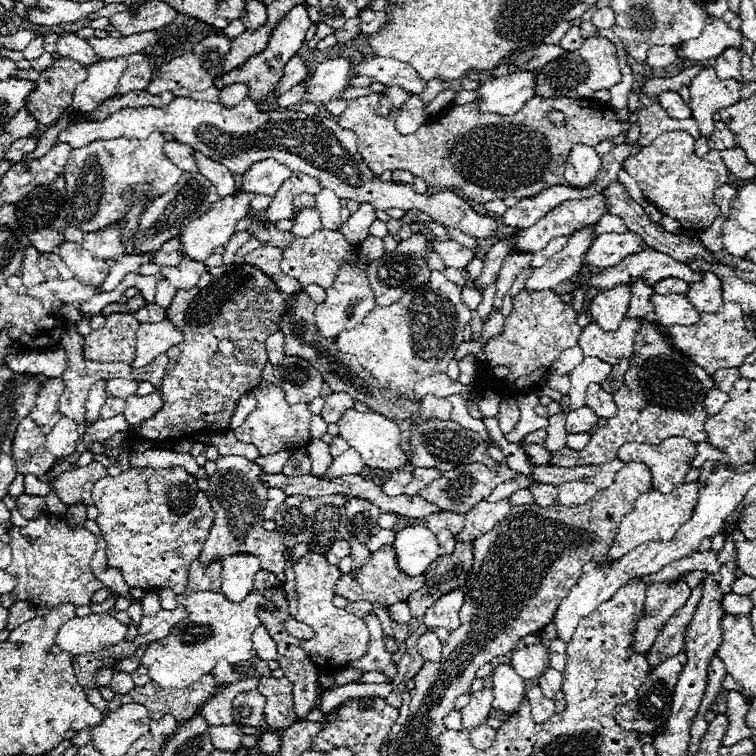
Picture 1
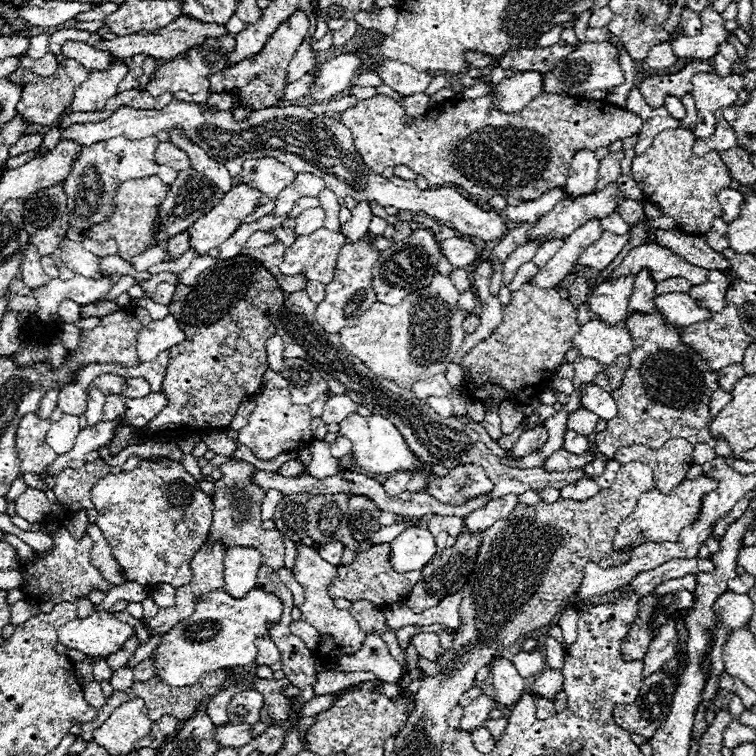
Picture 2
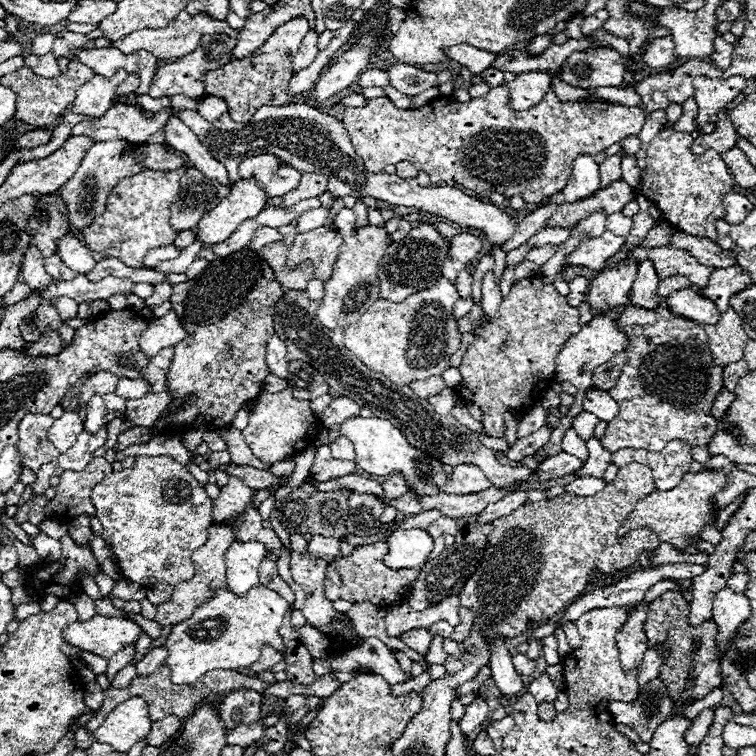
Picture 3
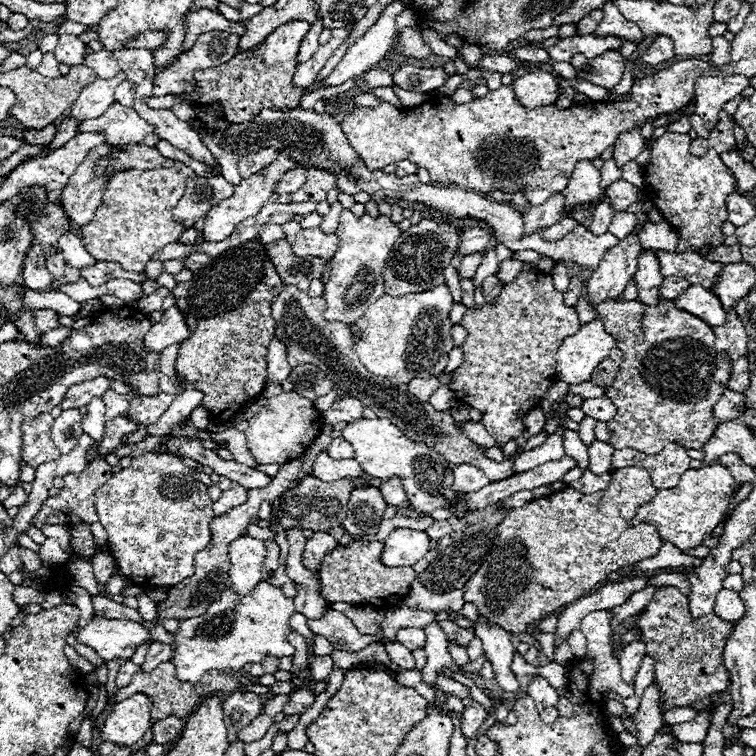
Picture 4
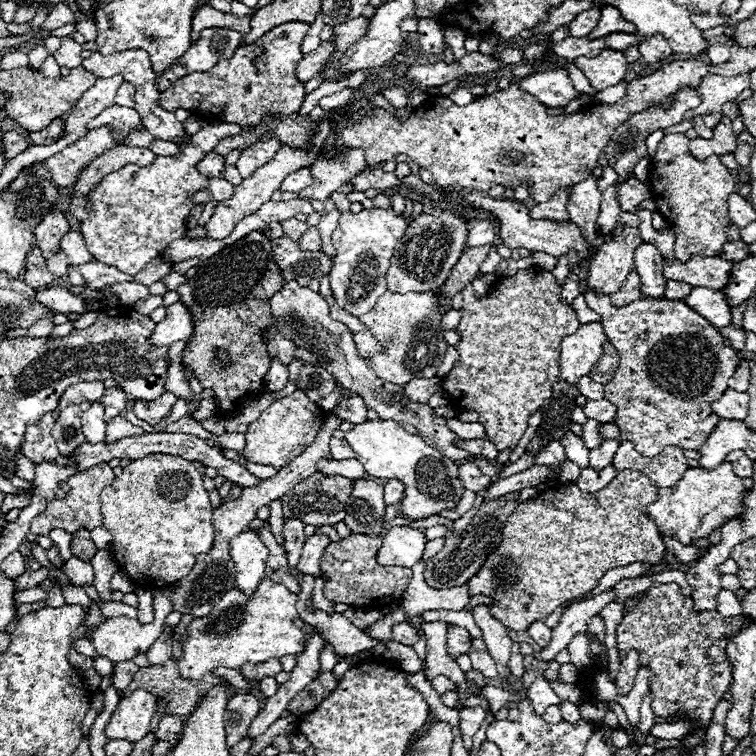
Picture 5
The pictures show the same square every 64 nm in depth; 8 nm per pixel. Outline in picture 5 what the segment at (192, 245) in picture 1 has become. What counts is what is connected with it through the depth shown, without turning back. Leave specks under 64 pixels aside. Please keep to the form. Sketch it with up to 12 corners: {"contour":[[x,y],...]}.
{"contour":[[280,146],[234,196],[216,204],[208,238],[230,236],[260,210],[288,174],[314,164],[316,152]]}

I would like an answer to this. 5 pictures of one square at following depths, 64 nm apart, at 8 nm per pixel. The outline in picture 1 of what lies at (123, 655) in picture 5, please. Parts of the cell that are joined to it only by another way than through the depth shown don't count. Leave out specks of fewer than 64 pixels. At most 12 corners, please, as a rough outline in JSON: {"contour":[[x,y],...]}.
{"contour":[[110,614],[72,618],[56,646],[68,654],[98,652],[124,640]]}

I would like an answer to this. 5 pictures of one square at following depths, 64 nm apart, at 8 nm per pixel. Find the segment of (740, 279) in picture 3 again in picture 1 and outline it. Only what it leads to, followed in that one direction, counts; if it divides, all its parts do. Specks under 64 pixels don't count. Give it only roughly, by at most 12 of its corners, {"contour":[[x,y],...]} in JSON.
{"contour":[[704,272],[690,284],[686,298],[700,314],[722,306],[722,284]]}

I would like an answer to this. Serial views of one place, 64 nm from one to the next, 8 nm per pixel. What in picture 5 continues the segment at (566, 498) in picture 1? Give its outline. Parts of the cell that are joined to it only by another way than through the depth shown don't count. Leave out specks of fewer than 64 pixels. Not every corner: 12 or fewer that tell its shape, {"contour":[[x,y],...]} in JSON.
{"contour":[[614,466],[596,472],[582,468],[574,482],[584,492],[598,492],[616,474]]}

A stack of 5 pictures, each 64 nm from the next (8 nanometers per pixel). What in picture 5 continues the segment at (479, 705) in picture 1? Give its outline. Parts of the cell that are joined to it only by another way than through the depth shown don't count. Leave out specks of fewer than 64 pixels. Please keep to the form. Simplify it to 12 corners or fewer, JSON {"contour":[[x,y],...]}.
{"contour":[[480,706],[460,710],[462,738],[468,750],[486,712]]}

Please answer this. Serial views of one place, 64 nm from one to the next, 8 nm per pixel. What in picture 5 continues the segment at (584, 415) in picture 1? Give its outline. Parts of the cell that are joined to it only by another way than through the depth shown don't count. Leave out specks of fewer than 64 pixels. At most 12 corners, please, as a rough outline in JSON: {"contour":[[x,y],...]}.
{"contour":[[596,420],[582,424],[580,438],[588,450],[602,442]]}

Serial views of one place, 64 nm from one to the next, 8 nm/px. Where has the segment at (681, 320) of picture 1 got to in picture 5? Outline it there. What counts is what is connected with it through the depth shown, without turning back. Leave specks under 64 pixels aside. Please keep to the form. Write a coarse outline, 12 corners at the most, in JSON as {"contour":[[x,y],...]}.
{"contour":[[694,286],[684,304],[714,328],[730,322],[720,290]]}

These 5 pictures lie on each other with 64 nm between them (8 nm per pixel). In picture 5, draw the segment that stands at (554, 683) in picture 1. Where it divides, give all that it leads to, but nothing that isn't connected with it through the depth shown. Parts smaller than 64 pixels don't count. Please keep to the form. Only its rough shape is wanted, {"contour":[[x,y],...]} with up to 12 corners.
{"contour":[[544,676],[526,690],[536,714],[562,702]]}

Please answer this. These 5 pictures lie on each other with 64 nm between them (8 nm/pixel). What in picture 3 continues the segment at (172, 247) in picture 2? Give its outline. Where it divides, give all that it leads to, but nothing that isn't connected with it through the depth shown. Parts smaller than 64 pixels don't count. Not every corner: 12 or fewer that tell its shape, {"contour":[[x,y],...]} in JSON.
{"contour":[[192,230],[178,232],[174,244],[178,250],[188,248],[196,238]]}

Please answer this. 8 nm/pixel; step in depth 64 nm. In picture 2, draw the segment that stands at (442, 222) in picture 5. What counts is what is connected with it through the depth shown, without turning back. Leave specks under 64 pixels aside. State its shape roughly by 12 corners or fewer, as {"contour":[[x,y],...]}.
{"contour":[[430,230],[384,250],[372,266],[378,302],[428,286],[442,256]]}

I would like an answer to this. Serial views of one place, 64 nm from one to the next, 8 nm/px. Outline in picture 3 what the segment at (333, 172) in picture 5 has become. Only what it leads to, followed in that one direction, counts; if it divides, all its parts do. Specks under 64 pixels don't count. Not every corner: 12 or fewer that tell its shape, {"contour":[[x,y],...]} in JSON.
{"contour":[[303,173],[300,186],[284,194],[280,208],[328,190],[328,176]]}

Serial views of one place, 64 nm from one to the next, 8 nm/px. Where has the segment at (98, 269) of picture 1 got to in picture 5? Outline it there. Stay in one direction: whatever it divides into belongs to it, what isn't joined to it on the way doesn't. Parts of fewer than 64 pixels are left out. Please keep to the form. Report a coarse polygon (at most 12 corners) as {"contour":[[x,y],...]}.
{"contour":[[72,230],[60,240],[72,266],[94,260],[80,232]]}

